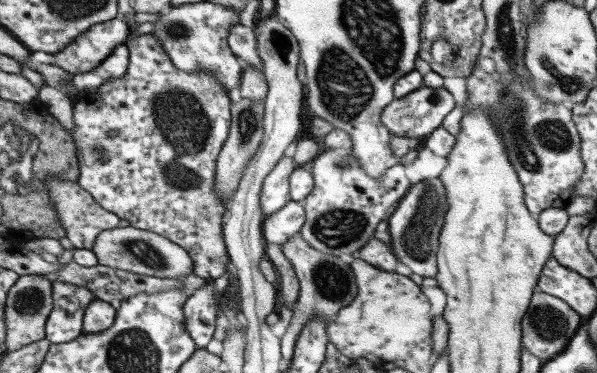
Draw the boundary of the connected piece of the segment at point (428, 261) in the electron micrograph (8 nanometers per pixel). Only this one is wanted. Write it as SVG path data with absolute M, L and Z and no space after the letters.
M440 178L422 179L405 191L390 217L386 219L390 235L390 250L400 263L420 277L434 277L437 267L437 239L447 210L445 189Z

